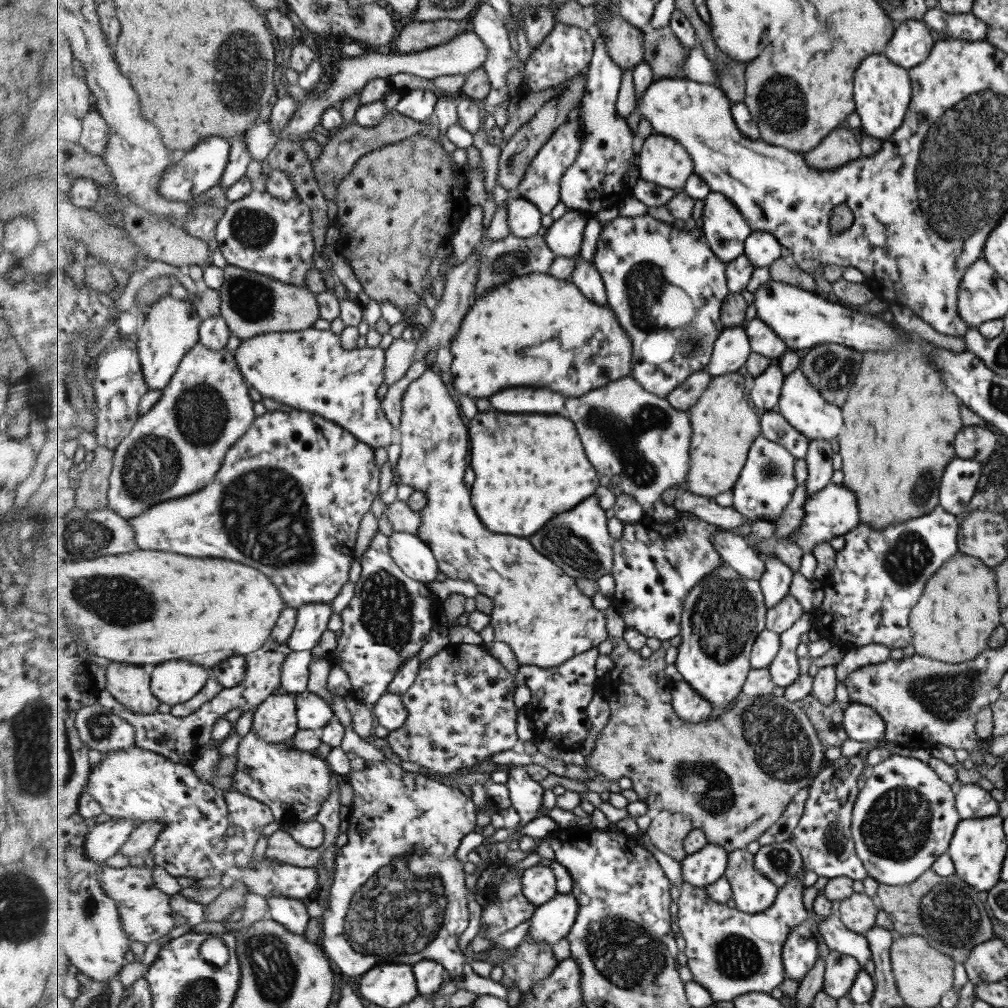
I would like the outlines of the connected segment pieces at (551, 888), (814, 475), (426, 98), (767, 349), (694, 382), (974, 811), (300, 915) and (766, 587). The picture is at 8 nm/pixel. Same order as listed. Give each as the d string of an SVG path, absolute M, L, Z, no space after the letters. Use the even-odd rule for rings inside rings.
M535 865L525 869L521 879L523 894L537 907L558 896L555 871L548 865Z
M823 439L810 441L810 447L805 459L809 472L808 480L805 482L807 499L829 484L833 471L831 454L829 441Z
M415 89L404 93L395 108L400 114L413 118L421 123L427 123L434 117L438 93L427 89Z
M756 316L745 327L751 339L752 352L778 361L789 350L787 343L763 319Z
M701 370L692 374L685 382L681 382L667 398L677 410L687 411L701 399L712 380L713 376L709 372Z
M975 783L962 784L954 794L954 805L960 820L968 818L983 818L998 814L996 800Z
M267 896L267 906L269 906L267 916L283 923L287 930L293 934L305 934L309 926L309 914L307 906L303 900L287 898L287 896Z
M775 554L763 556L763 561L765 561L765 574L761 576L760 582L766 599L766 608L769 610L783 602L790 594L794 571Z

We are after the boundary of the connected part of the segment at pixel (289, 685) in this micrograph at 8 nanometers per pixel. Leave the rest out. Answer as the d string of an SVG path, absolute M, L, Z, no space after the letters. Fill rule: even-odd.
M311 650L289 653L281 671L281 686L284 692L297 695L308 690Z

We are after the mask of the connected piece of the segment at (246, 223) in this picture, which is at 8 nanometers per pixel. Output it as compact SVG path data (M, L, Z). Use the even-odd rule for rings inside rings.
M255 187L241 200L230 201L225 209L215 239L227 264L267 274L291 286L307 286L307 272L313 270L313 256L317 252L313 209L309 204L298 197L283 201L269 191Z

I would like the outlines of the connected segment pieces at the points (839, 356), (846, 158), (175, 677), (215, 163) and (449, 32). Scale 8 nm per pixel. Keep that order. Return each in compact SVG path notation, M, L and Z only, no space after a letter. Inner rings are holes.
M822 343L808 349L800 367L819 394L841 408L861 362L860 351L841 344Z
M841 127L827 133L821 144L805 153L807 162L818 171L837 169L855 160L859 154L861 152L853 132Z
M183 660L167 661L156 665L151 673L151 688L161 702L171 707L189 702L202 692L213 670L195 666Z
M215 136L207 138L193 150L179 154L177 163L171 165L171 169L167 169L167 173L163 175L163 181L159 183L159 192L171 202L187 202L187 200L193 200L201 194L209 192L222 182L227 165L230 164L231 147L229 139Z
M439 20L436 22L418 22L413 21L412 23L403 24L401 27L401 34L397 40L390 46L389 51L396 54L410 54L428 50L438 45L445 45L459 36L457 32L460 32L468 23L453 20Z

